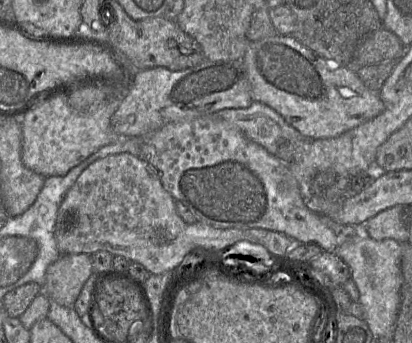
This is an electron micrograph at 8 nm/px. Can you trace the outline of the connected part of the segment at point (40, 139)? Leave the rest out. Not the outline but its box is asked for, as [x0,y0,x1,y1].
[20,75,129,177]

